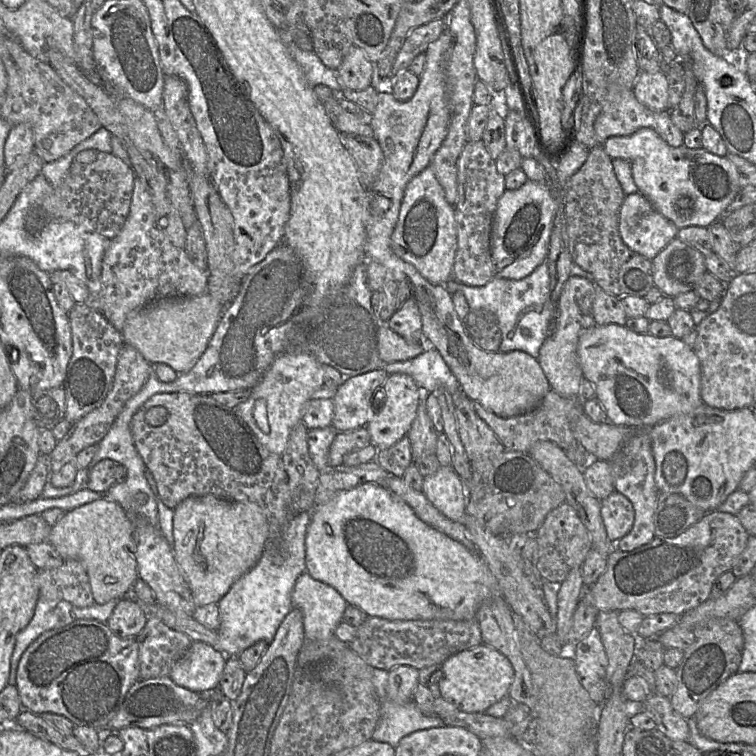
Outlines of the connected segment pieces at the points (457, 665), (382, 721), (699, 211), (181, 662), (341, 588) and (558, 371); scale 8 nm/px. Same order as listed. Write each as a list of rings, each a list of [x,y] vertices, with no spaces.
[[[485,644],[452,655],[440,668],[442,676],[438,687],[441,698],[466,713],[484,713],[490,706],[509,697],[514,680],[514,669],[509,659]]]
[[[387,679],[377,684],[380,717],[371,740],[396,748],[400,740],[411,733],[446,726],[440,716],[424,715],[414,700],[401,704],[391,701],[386,692]]]
[[[641,128],[628,136],[608,138],[602,147],[611,159],[623,159],[631,167],[638,191],[678,229],[708,227],[723,213],[741,190],[735,166],[704,148],[669,146],[653,129]]]
[[[193,641],[187,652],[173,665],[169,677],[178,685],[191,691],[209,694],[218,688],[227,656],[209,644]]]
[[[365,483],[338,492],[325,503],[315,507],[305,540],[305,567],[306,572],[313,579],[333,587],[348,605],[361,609],[367,617],[379,617],[386,620],[471,620],[475,619],[478,608],[486,599],[494,593],[499,593],[495,576],[477,552],[468,550],[461,543],[421,521],[402,499],[375,483]]]
[[[571,276],[566,281],[556,307],[554,331],[542,343],[537,361],[543,370],[552,390],[563,397],[577,398],[583,378],[577,355],[579,337],[595,324],[593,318],[593,301],[596,285],[582,277]]]

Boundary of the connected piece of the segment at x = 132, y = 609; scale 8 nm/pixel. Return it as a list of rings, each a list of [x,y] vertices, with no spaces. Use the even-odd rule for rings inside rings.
[[[134,597],[118,600],[107,620],[109,628],[119,637],[136,637],[148,622],[148,616]]]

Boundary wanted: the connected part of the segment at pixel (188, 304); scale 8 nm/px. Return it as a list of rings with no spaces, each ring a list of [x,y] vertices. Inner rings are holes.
[[[209,293],[159,299],[126,318],[122,338],[151,364],[162,363],[177,373],[187,373],[207,348],[224,310],[225,306]]]

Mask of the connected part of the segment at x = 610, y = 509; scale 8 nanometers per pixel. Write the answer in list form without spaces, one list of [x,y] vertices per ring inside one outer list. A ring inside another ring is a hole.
[[[613,490],[601,501],[601,517],[612,544],[625,536],[634,523],[634,508],[631,501],[617,490]]]

